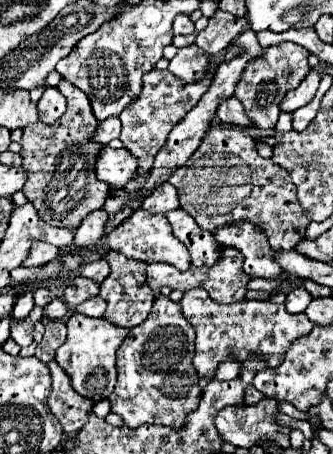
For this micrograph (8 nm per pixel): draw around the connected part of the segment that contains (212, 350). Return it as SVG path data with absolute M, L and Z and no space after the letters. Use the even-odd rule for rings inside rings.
M204 288L186 290L180 300L182 312L186 320L194 326L194 358L192 364L200 378L214 378L214 372L222 360L236 358L238 362L248 360L250 356L262 356L270 368L282 364L284 354L290 348L290 342L312 332L314 324L310 324L306 314L290 314L284 304L274 302L258 302L258 300L242 300L236 304L218 304L214 302Z

